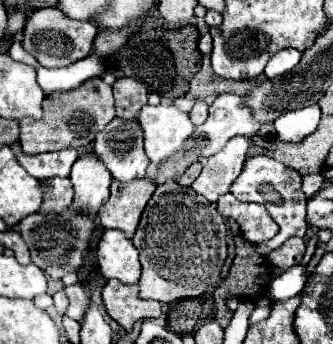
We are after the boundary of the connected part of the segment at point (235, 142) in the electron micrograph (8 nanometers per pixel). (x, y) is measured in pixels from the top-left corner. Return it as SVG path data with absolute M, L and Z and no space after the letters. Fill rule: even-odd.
M233 137L219 153L207 159L201 175L191 187L211 203L229 193L229 185L241 175L249 143L251 141L245 137Z

